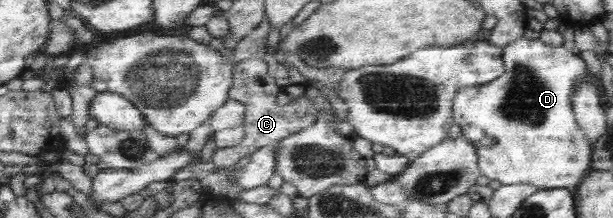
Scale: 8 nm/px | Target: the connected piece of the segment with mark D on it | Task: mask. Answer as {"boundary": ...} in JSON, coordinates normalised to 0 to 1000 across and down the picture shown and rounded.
{"boundary":[[[848,165],[848,174],[842,179],[838,193],[829,197],[821,220],[819,248],[824,312],[822,339],[817,339],[812,358],[806,358],[806,367],[796,376],[796,385],[777,385],[777,394],[750,404],[750,413],[744,422],[744,440],[741,440],[741,463],[737,468],[739,555],[750,578],[752,615],[763,633],[763,647],[770,651],[770,665],[777,674],[783,798],[793,807],[793,817],[799,817],[799,826],[812,826],[812,835],[822,853],[865,844],[874,858],[874,872],[927,867],[933,876],[933,885],[938,885],[941,853],[953,826],[956,798],[966,780],[966,665],[962,665],[959,638],[953,628],[953,610],[938,546],[931,472],[935,413],[941,399],[949,353],[959,349],[956,289],[943,257],[941,234],[925,225],[918,211],[894,211],[892,197],[884,193],[879,174],[863,179],[855,165]]]}

